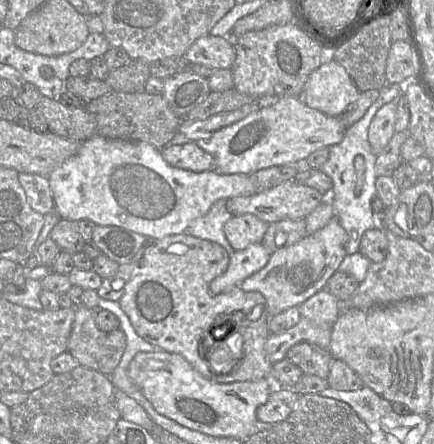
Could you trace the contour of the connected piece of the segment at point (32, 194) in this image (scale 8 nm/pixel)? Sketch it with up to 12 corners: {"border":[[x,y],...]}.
{"border":[[19,173],[27,201],[42,215],[54,211],[47,177]]}

